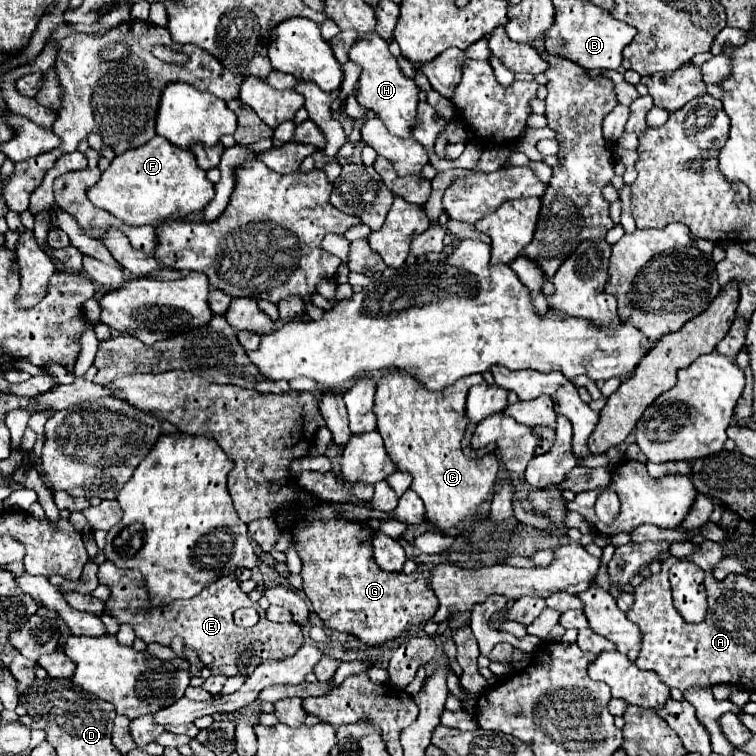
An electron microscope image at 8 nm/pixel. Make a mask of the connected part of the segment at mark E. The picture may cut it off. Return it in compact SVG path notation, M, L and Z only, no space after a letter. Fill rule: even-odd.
M104 561L98 569L98 581L110 587L110 597L106 599L106 613L116 617L120 623L130 623L136 631L136 637L144 639L146 643L160 643L170 645L172 637L180 635L186 641L186 647L194 649L196 653L210 653L214 663L210 667L212 675L252 675L254 669L268 661L268 659L288 659L292 657L302 645L302 629L296 623L272 623L266 619L264 609L258 603L250 600L248 595L240 589L240 581L234 573L220 577L218 581L210 583L192 599L172 601L166 605L150 607L142 605L142 597L150 597L144 585L142 573L138 569L120 569L112 565L112 561ZM238 607L254 607L260 621L252 629L238 627L232 619Z

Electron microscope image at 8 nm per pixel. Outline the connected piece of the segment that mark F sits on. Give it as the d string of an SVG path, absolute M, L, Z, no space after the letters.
M156 135L150 143L116 155L86 195L96 207L110 211L128 225L156 225L162 219L184 219L192 211L204 209L214 199L214 185L198 167L192 151L174 147Z

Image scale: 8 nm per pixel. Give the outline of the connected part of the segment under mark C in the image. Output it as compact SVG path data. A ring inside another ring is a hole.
M390 371L378 379L374 407L378 417L376 429L398 469L412 473L414 481L410 489L424 501L426 519L442 531L460 527L472 509L486 501L496 483L496 455L488 453L482 459L470 459L460 447L460 439L470 423L466 417L466 395L478 383L484 383L482 375L468 375L444 387L440 393L428 393L408 371Z

